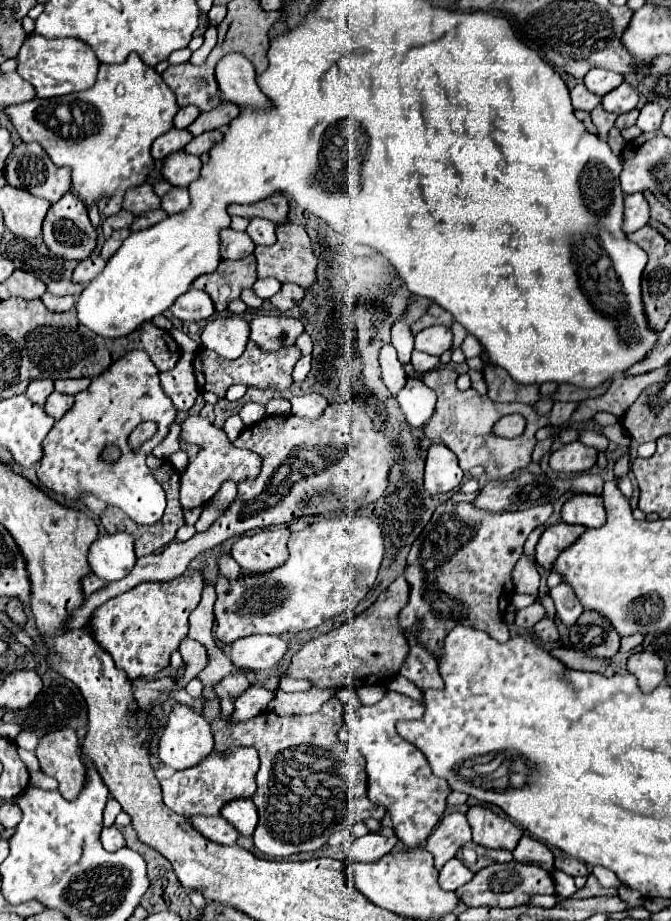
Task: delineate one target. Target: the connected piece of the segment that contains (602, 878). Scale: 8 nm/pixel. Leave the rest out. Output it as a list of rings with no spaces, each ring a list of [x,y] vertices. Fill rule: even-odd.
[[[600,865],[595,866],[592,870],[592,874],[598,879],[599,883],[605,888],[614,887],[618,889],[618,887],[621,884],[616,874],[603,866]]]

